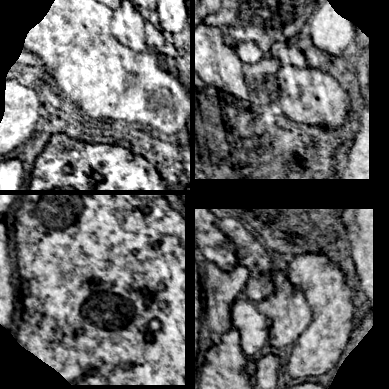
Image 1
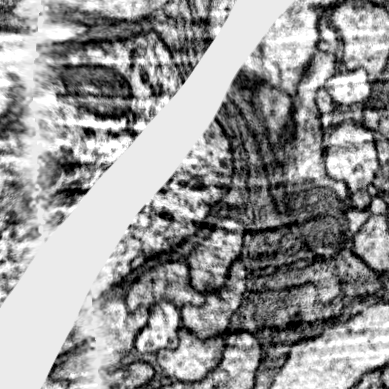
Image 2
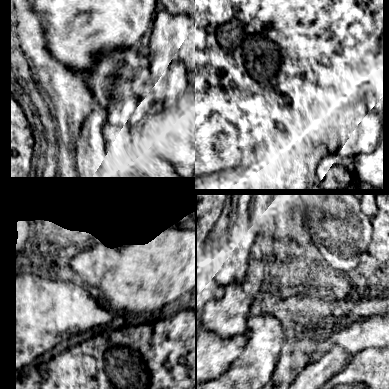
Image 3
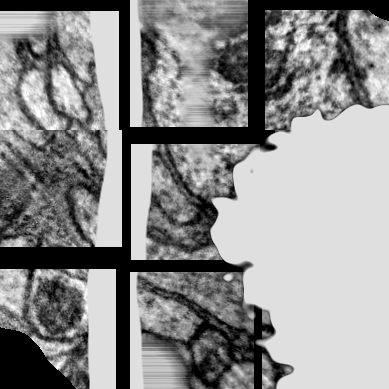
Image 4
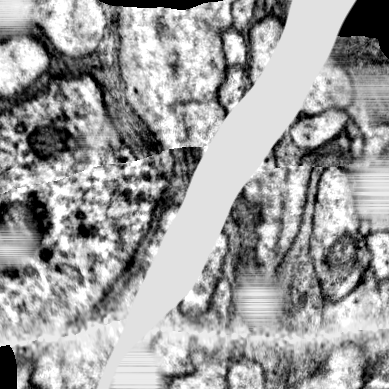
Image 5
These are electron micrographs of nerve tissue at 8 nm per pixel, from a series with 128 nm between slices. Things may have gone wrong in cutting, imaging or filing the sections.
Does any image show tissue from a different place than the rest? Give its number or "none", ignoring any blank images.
none

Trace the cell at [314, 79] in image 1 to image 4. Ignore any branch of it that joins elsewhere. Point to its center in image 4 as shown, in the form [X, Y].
[6, 281]

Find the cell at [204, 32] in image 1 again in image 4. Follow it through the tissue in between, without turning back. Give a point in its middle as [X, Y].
[57, 305]

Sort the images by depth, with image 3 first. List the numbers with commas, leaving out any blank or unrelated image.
3, 2, 1, 5, 4

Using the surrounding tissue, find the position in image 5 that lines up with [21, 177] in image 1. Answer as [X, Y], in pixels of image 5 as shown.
[38, 88]

